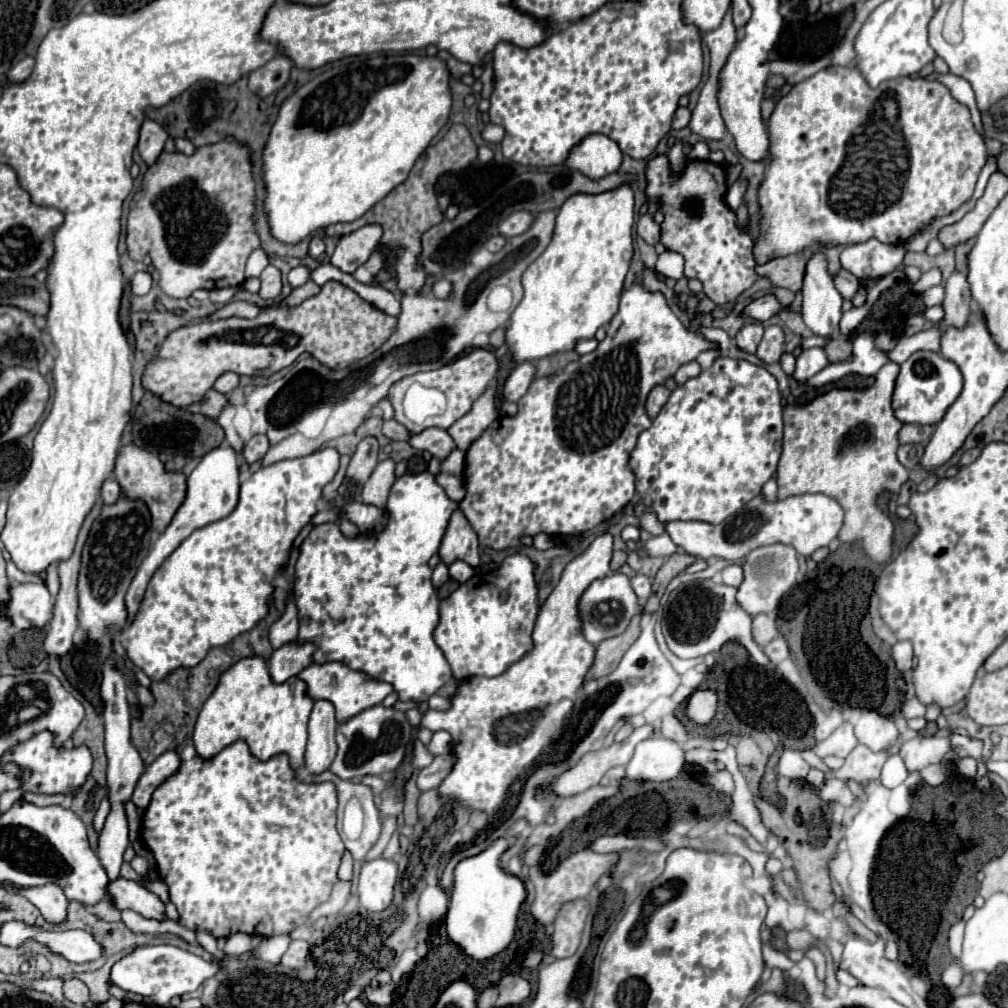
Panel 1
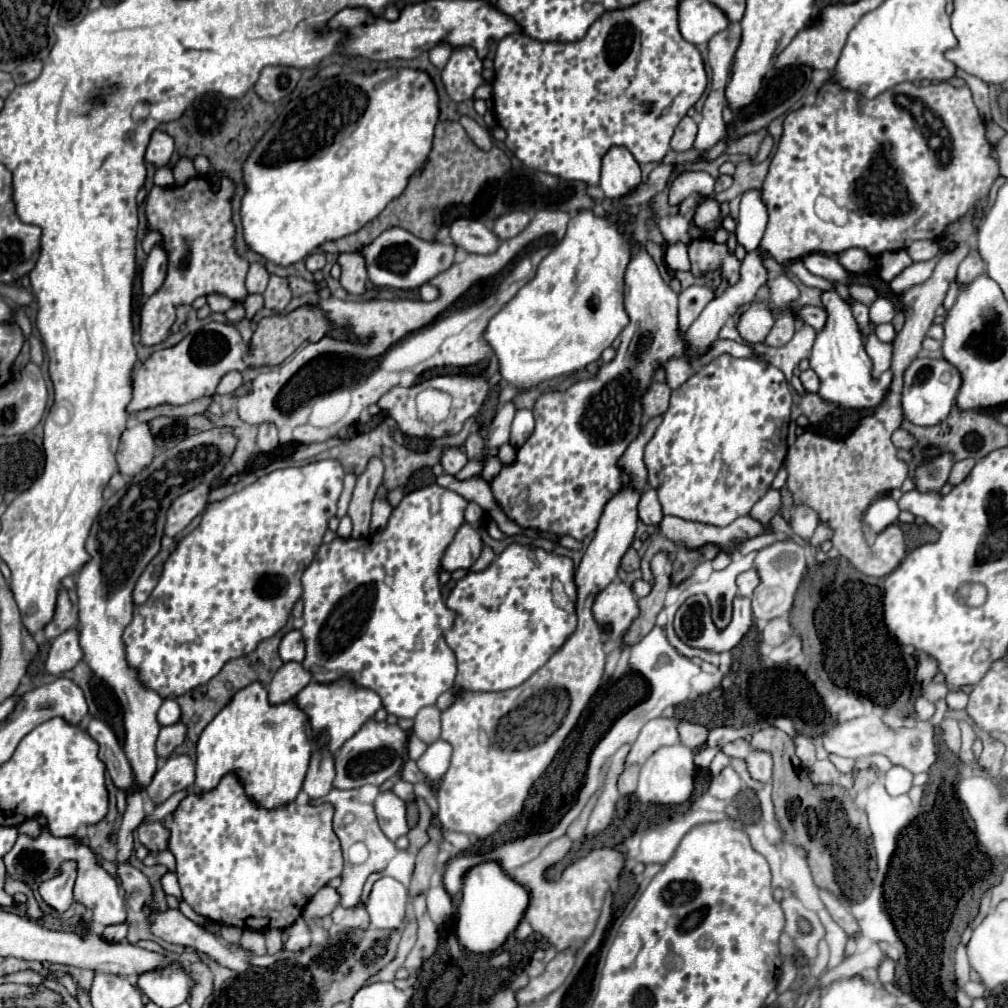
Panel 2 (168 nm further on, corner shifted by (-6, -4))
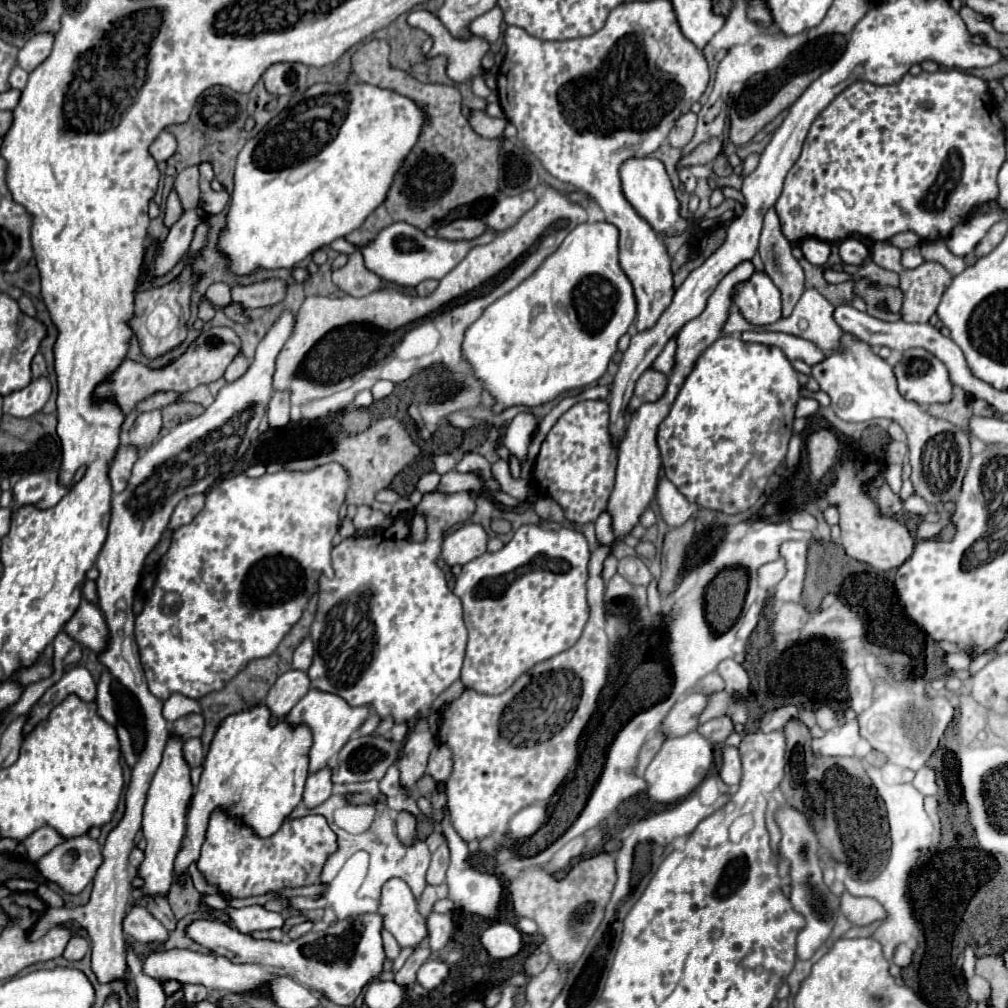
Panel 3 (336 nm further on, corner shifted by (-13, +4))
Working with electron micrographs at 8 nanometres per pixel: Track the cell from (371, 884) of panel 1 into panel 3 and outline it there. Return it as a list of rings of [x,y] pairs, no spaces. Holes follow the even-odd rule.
[[[389,879],[383,885],[379,915],[383,915],[383,927],[393,933],[401,947],[419,947],[427,935],[425,919],[417,913],[417,899],[403,879]]]

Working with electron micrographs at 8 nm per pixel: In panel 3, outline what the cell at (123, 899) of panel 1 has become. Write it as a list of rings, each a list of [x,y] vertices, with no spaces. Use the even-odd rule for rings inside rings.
[[[365,913],[337,921],[337,925],[331,925],[325,931],[311,931],[291,943],[259,941],[251,935],[241,933],[237,927],[207,919],[195,919],[191,925],[187,925],[185,933],[195,943],[207,947],[215,955],[231,959],[233,963],[255,963],[261,967],[273,967],[275,971],[283,971],[289,977],[297,979],[307,989],[325,995],[335,1005],[351,1005],[361,987],[369,979],[381,975],[381,965],[385,959],[381,945],[381,927],[381,915]]]

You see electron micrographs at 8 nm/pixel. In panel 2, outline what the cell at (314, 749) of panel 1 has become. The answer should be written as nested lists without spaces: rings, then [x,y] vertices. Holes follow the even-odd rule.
[[[314,747],[312,759],[310,759],[310,769],[308,769],[304,785],[302,785],[304,793],[308,795],[308,799],[320,799],[320,797],[328,795],[328,791],[332,789],[332,781],[334,781],[334,757],[316,755],[316,747]]]

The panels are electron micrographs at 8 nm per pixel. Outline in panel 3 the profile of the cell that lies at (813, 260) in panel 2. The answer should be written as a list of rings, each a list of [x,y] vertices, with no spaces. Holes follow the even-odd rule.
[[[809,237],[809,239],[803,239],[801,241],[801,251],[805,255],[807,261],[811,261],[813,265],[819,265],[823,267],[831,255],[831,247],[827,241],[821,241],[821,239],[815,239],[815,237]]]

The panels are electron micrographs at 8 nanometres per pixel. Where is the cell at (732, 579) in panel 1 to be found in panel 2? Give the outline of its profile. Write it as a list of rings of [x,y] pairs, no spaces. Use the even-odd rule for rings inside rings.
[[[750,569],[750,571],[740,573],[736,583],[738,583],[738,591],[740,591],[742,597],[752,597],[754,589],[756,589],[758,583],[760,583],[760,575],[758,575],[756,569]]]

